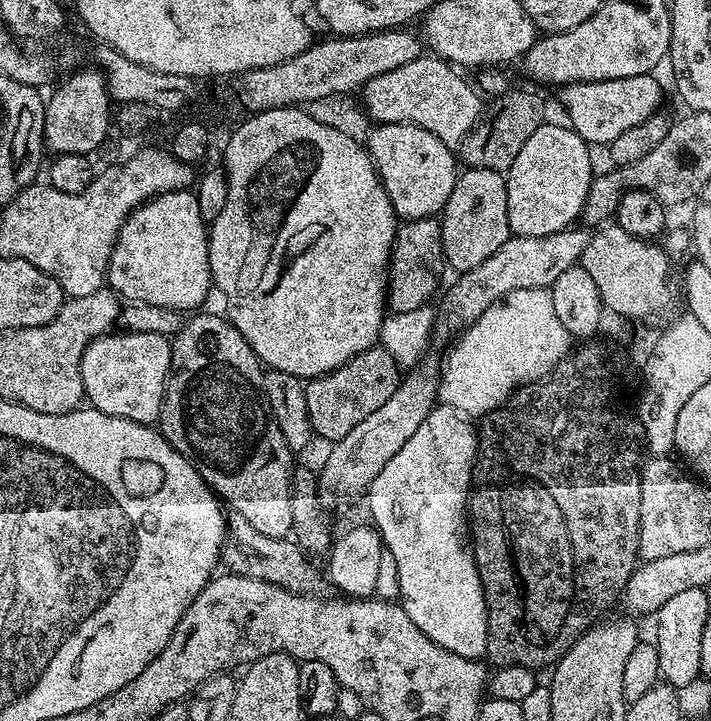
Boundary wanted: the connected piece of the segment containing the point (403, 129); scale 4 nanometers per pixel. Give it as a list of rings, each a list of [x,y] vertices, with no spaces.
[[[376,124],[373,129],[368,140],[366,139],[366,147],[372,155],[376,173],[380,176],[397,217],[401,221],[417,220],[427,216],[439,217],[450,198],[450,190],[454,190],[454,182],[458,175],[458,160],[453,149],[447,148],[442,141],[434,138],[430,130],[422,130],[413,124]]]

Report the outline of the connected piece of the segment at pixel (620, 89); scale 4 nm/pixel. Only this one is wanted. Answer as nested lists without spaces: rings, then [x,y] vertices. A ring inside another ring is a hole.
[[[655,75],[635,76],[634,78],[614,78],[606,82],[578,82],[565,84],[559,89],[560,104],[568,115],[567,123],[590,146],[611,145],[622,130],[638,126],[651,116],[657,115],[660,103],[664,100],[664,88],[656,81]]]

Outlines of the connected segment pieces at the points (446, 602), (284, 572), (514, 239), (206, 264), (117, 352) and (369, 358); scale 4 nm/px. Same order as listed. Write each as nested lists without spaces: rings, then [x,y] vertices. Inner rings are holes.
[[[437,406],[414,430],[410,442],[382,466],[378,478],[368,488],[371,523],[384,542],[390,564],[396,567],[399,603],[404,605],[410,622],[438,646],[467,660],[480,660],[488,650],[488,611],[476,559],[470,543],[468,494],[472,486],[472,466],[476,463],[478,432],[467,419],[447,406]]]
[[[229,511],[226,516],[224,529],[224,545],[220,548],[220,558],[225,568],[233,576],[242,578],[258,578],[262,582],[270,582],[274,586],[282,586],[291,592],[297,592],[303,596],[319,593],[320,587],[326,584],[325,577],[315,568],[313,561],[307,552],[303,552],[297,546],[295,539],[270,538],[254,530],[242,514]],[[312,563],[312,564],[311,564]],[[321,576],[321,577],[320,577]]]
[[[573,226],[558,234],[546,234],[542,238],[513,235],[502,242],[499,250],[490,254],[486,262],[474,266],[474,270],[459,273],[455,277],[456,281],[448,289],[443,289],[444,301],[440,304],[440,312],[438,308],[438,317],[434,322],[435,343],[447,345],[454,334],[459,333],[469,322],[477,320],[490,305],[514,290],[551,289],[564,271],[579,265],[580,255],[582,250],[586,250],[589,238],[589,233],[583,230],[583,227]]]
[[[195,191],[167,192],[152,200],[145,200],[130,213],[127,222],[120,228],[108,263],[107,287],[128,302],[146,302],[150,306],[162,306],[181,314],[199,309],[199,304],[208,296],[208,288],[210,292],[213,287],[208,234],[209,229],[198,210]]]
[[[117,330],[107,336],[98,336],[90,342],[90,346],[86,346],[86,350],[82,354],[82,386],[87,403],[93,408],[97,408],[102,414],[110,414],[118,418],[126,418],[133,420],[139,424],[149,426],[155,425],[160,419],[160,407],[164,401],[164,388],[168,384],[168,373],[172,370],[172,345],[169,337],[160,336],[157,332],[126,332]]]
[[[377,346],[350,358],[342,366],[324,376],[315,376],[305,383],[306,410],[310,414],[310,426],[317,437],[327,442],[346,438],[362,418],[374,414],[398,390],[402,369],[396,359],[382,346]]]

